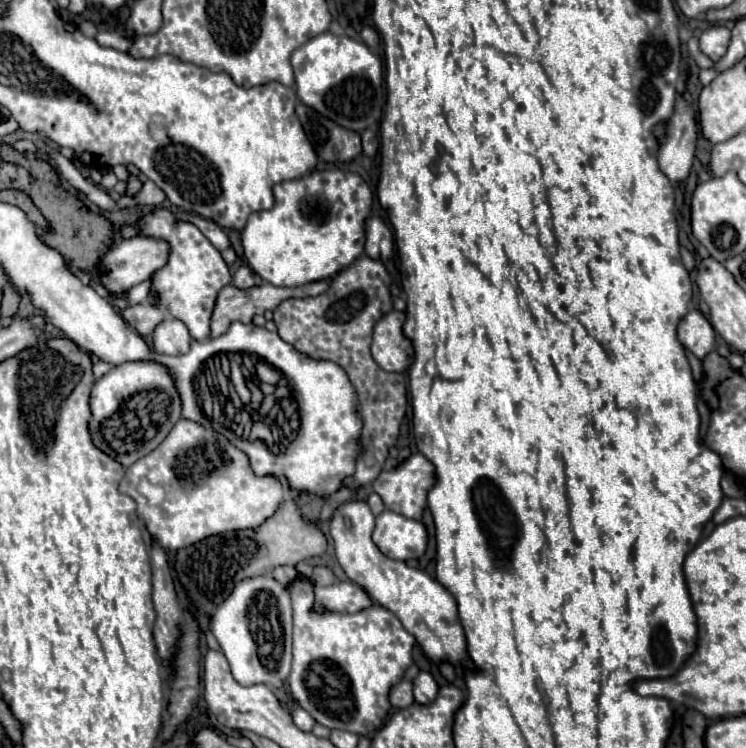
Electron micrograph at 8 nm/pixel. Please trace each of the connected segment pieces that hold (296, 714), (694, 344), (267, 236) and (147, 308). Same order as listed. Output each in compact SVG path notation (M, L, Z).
M294 707L292 717L294 717L296 727L302 729L302 731L312 731L312 727L314 727L314 723L316 723L314 717L310 717L310 713L306 713L306 709L302 709L302 707Z
M692 309L680 321L678 341L698 359L704 359L708 353L714 351L714 329L698 309Z
M322 169L302 179L274 185L274 207L248 217L242 231L242 247L248 265L276 287L298 287L312 281L326 281L342 273L364 253L364 221L370 215L372 191L366 181L342 169Z
M140 303L134 307L126 307L122 311L122 317L130 327L134 327L144 337L150 335L154 327L162 321L162 309L150 303Z

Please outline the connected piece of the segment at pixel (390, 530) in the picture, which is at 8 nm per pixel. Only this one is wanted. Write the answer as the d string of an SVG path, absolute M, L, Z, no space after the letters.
M382 511L380 517L376 517L372 539L386 557L400 561L422 557L428 547L428 531L424 523L394 511Z

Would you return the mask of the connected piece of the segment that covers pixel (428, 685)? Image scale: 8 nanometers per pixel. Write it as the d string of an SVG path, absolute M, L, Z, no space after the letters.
M420 671L414 679L414 699L416 703L430 703L438 693L438 685L428 671Z

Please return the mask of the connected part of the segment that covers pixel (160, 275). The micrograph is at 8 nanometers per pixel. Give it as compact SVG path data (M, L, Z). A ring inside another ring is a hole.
M158 207L138 219L138 229L144 237L162 239L170 245L168 263L152 275L152 293L158 299L158 305L166 309L174 319L182 321L192 339L204 341L210 333L210 315L214 309L216 295L222 287L230 285L232 275L222 259L220 251L208 241L208 237L188 221L180 221L170 209Z

